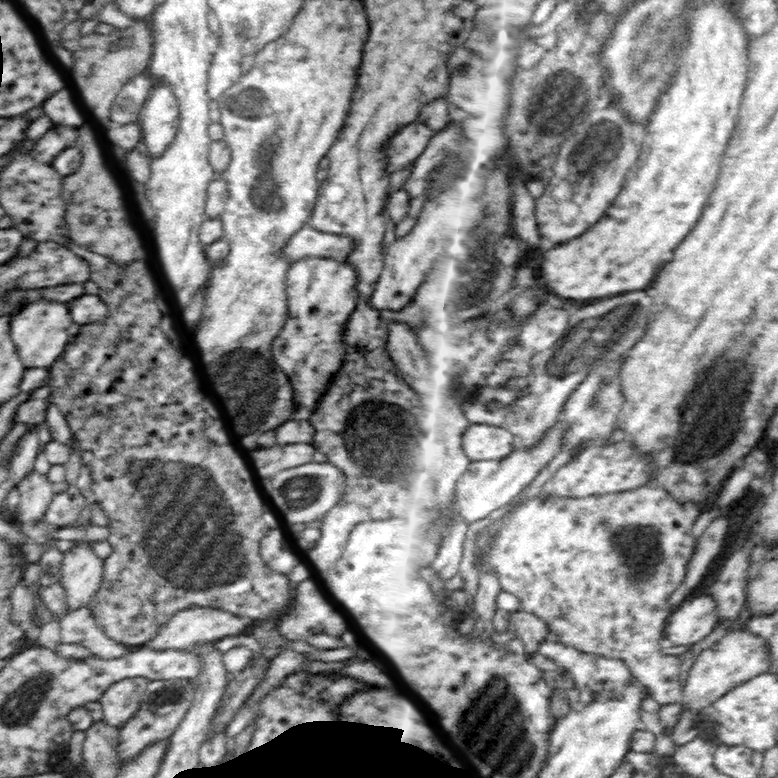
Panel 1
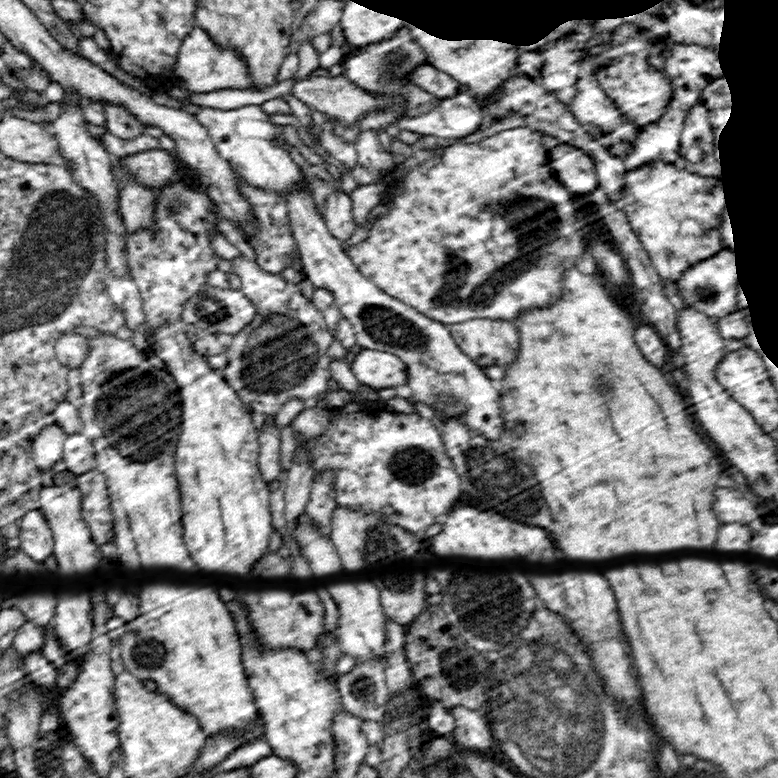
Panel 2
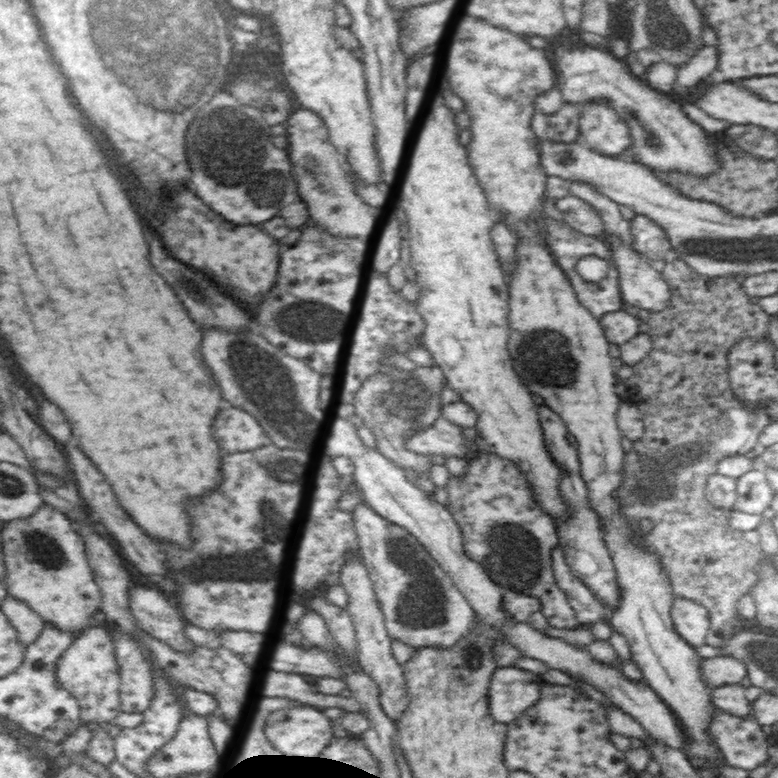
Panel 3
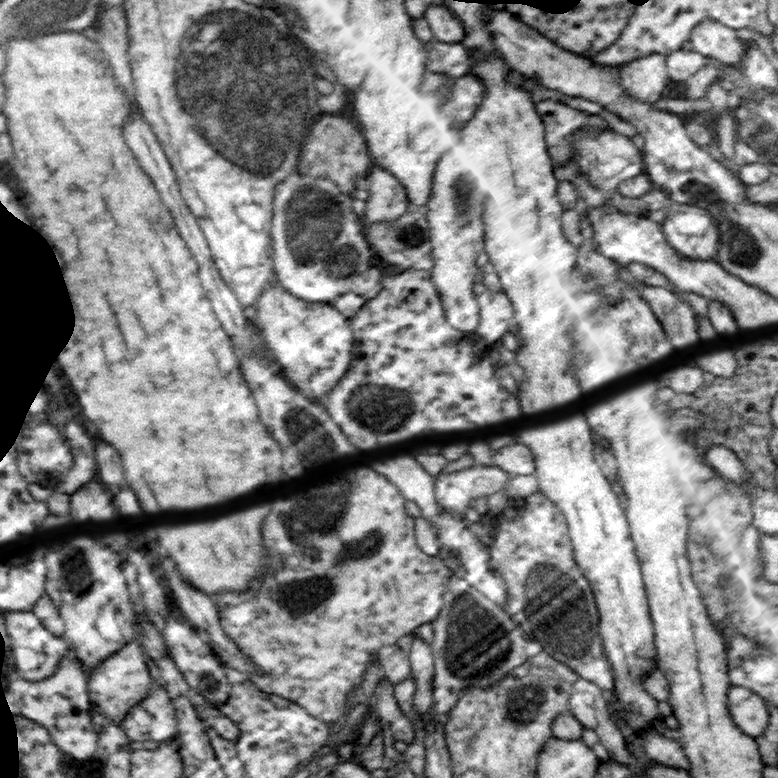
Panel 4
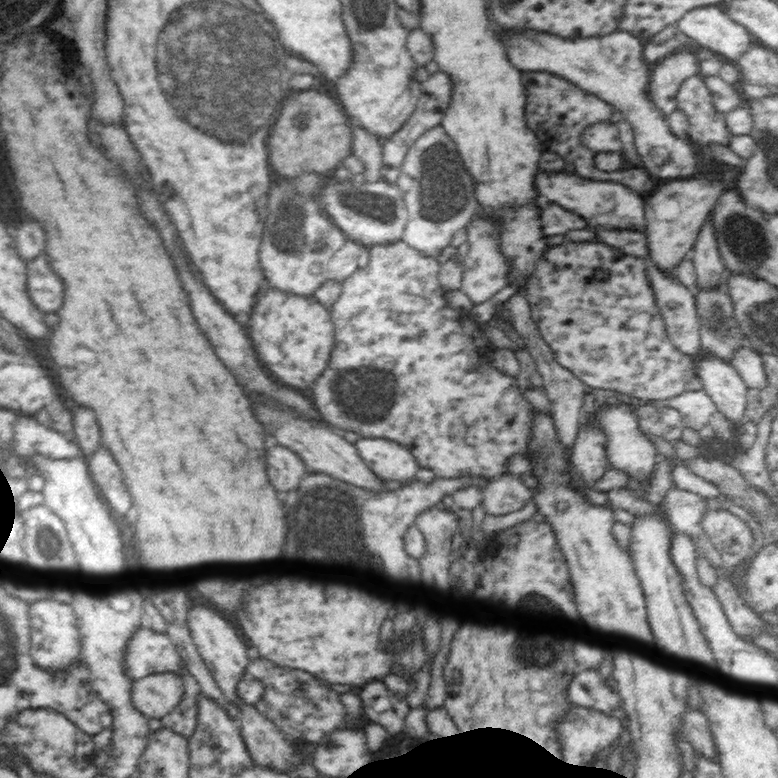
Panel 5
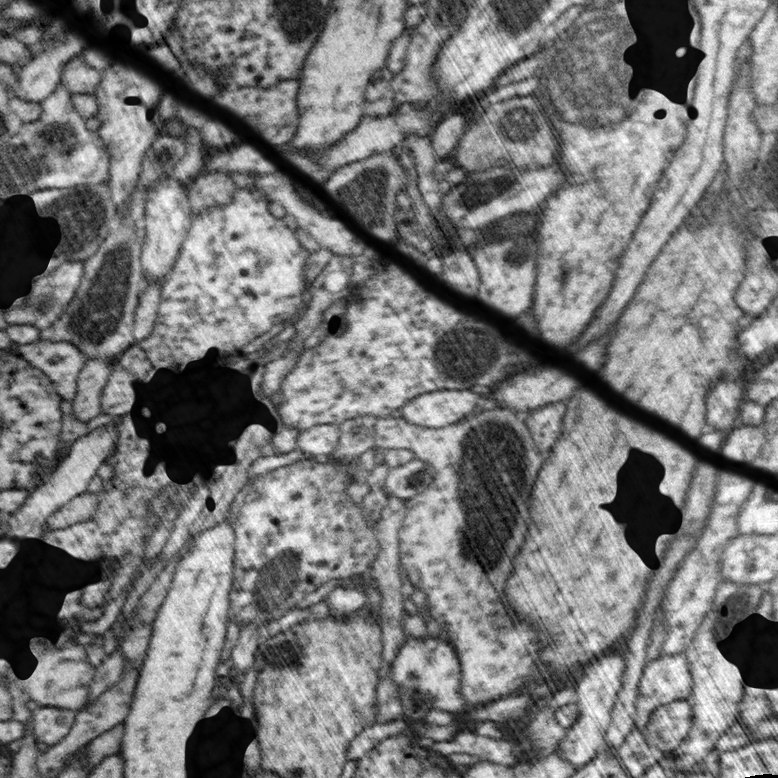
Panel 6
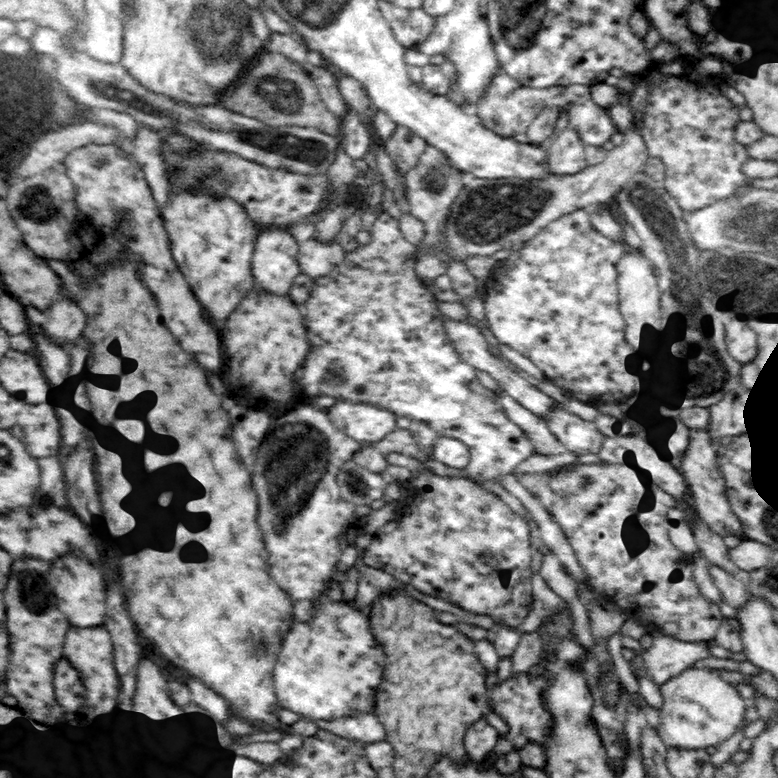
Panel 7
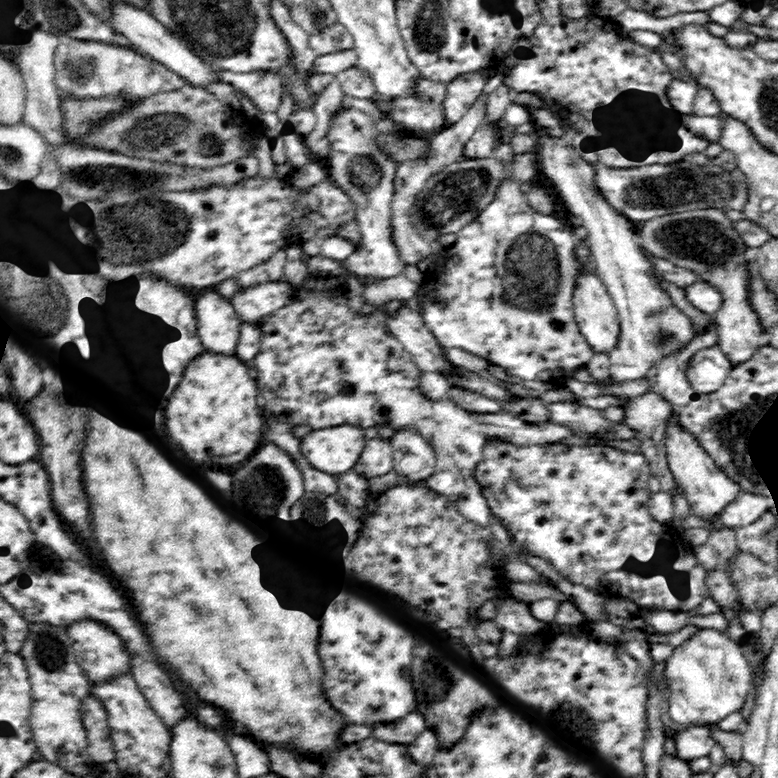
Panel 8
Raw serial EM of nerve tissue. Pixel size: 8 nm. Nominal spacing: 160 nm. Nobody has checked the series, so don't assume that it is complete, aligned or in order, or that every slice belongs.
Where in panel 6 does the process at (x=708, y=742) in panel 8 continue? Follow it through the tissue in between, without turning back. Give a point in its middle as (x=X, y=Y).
(x=50, y=725)

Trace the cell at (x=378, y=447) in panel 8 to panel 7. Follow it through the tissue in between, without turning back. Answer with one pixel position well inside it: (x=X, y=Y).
(x=401, y=442)

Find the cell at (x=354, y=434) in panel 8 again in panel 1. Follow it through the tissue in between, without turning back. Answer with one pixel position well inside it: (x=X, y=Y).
(x=480, y=442)

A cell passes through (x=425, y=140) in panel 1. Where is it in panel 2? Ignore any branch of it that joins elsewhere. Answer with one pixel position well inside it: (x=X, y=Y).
(x=224, y=511)

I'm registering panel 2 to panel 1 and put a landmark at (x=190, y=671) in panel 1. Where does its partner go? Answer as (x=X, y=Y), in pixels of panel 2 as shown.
(x=51, y=103)

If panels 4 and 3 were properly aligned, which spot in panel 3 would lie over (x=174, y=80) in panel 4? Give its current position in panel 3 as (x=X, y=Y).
(x=88, y=30)

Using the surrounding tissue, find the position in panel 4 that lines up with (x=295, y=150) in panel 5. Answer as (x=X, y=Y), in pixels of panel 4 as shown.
(x=319, y=169)

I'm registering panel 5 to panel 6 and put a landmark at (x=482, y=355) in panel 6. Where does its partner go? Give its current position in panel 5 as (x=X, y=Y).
(x=354, y=398)

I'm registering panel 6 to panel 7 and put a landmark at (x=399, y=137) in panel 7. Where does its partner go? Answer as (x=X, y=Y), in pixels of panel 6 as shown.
(x=401, y=153)

